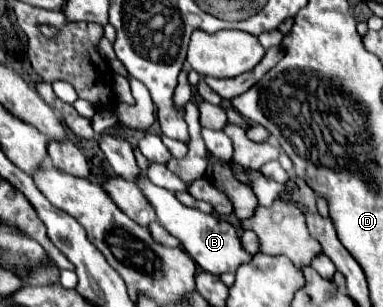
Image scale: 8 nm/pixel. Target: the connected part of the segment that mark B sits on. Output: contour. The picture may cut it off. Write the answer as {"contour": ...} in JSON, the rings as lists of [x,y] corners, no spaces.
{"contour":[[[141,177],[141,179],[137,181],[137,187],[145,193],[145,197],[147,197],[147,199],[151,201],[151,205],[155,207],[155,213],[157,213],[159,223],[161,223],[171,235],[175,235],[175,237],[181,241],[183,249],[195,259],[195,263],[197,263],[203,271],[209,271],[209,273],[213,273],[213,275],[235,273],[239,265],[251,261],[251,255],[241,247],[239,233],[237,233],[237,229],[235,229],[231,223],[221,221],[221,219],[213,217],[211,213],[203,213],[203,211],[199,211],[199,209],[181,205],[181,203],[177,201],[175,193],[153,185],[147,177]]]}

